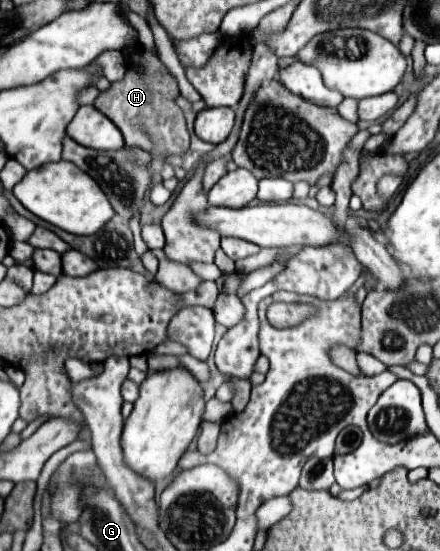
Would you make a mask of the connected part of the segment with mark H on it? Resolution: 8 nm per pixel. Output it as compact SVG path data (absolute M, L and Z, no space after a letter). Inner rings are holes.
M143 51L141 67L141 73L129 69L125 79L113 83L109 91L101 93L93 105L119 127L127 145L141 147L153 157L159 155L163 159L183 155L189 149L189 131L185 127L183 111L175 103L175 97L179 97L177 81L155 53Z

